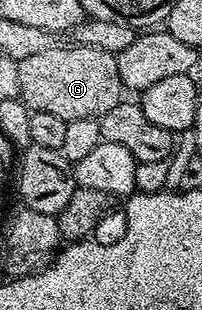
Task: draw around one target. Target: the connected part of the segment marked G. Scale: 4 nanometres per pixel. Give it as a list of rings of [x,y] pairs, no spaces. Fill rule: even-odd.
[[[49,45],[33,57],[18,60],[19,64],[19,98],[28,109],[41,113],[53,113],[62,119],[100,119],[113,105],[117,105],[125,95],[121,73],[117,71],[117,61],[112,52],[96,47],[55,47]]]

